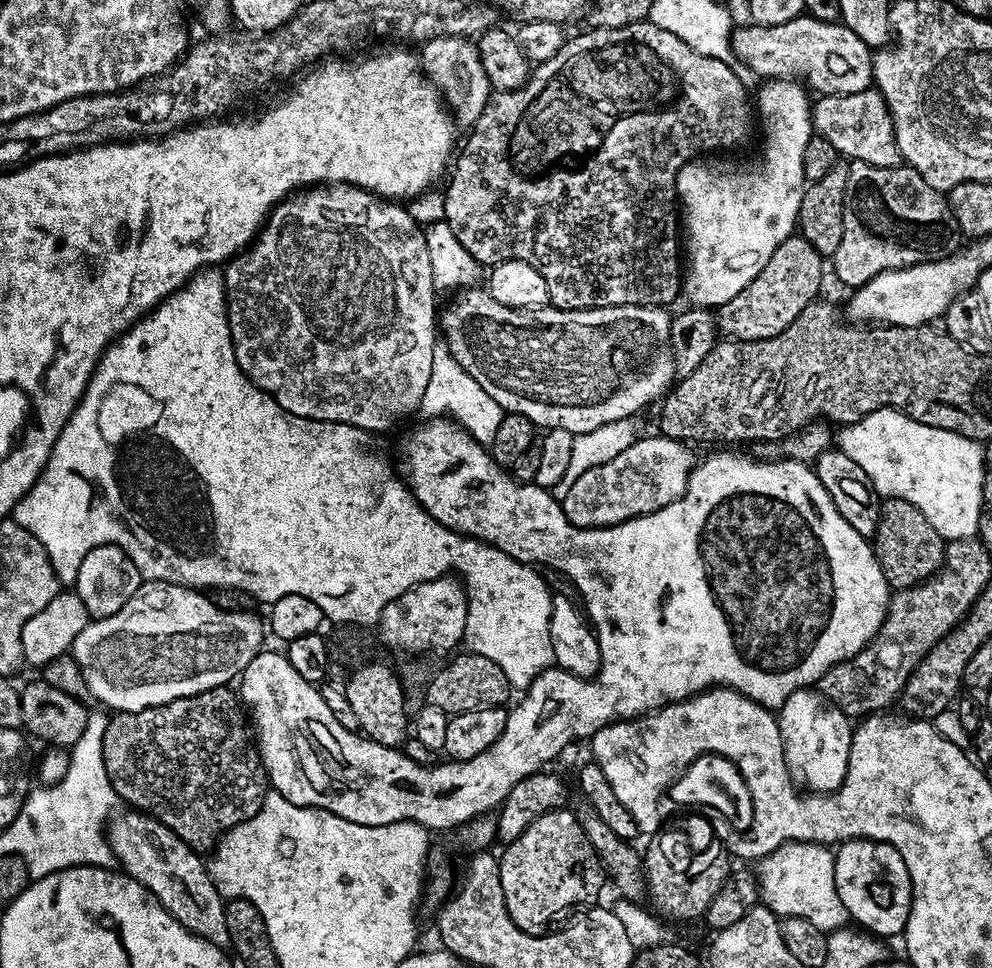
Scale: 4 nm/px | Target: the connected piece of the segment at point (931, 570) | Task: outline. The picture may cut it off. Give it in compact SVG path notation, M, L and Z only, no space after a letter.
M887 497L880 506L880 521L874 537L876 561L882 566L889 589L912 588L929 580L940 571L945 558L946 541L926 522L926 514L918 506L910 506L902 498Z

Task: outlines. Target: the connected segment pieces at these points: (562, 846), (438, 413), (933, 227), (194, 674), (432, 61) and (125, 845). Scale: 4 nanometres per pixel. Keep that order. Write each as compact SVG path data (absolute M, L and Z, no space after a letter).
M567 807L560 808L557 812L542 814L542 818L530 822L530 826L526 826L522 835L503 851L504 857L501 855L498 863L508 916L514 926L518 926L518 930L531 936L541 935L547 929L544 927L551 922L552 916L558 915L563 908L568 908L571 904L591 905L595 901L592 899L599 894L600 887L606 884L604 867L596 856L594 846L590 846L590 838L586 838L575 811Z
M446 346L437 347L434 354L434 366L430 370L430 383L426 385L426 394L422 398L419 411L425 412L428 418L451 418L464 431L469 432L479 444L491 446L494 434L498 434L498 426L506 414L470 374L450 354Z
M861 160L848 164L842 230L842 243L830 257L830 268L848 290L870 282L878 270L930 264L953 255L962 241L947 195L926 186L922 174L907 166L883 168Z
M145 580L141 583L139 590L134 594L134 598L130 598L130 602L126 602L126 606L122 606L122 610L118 610L118 614L101 616L87 624L82 630L82 634L78 634L78 638L74 638L70 655L72 659L78 662L80 673L90 690L93 701L99 702L101 700L105 704L103 707L105 709L112 708L111 711L113 713L137 712L138 710L153 708L154 706L162 706L166 702L174 702L183 696L193 696L199 692L209 692L211 688L223 688L231 685L237 677L243 674L248 663L265 647L265 621L263 624L252 612L227 612L224 608L216 608L215 602L207 600L204 596L207 595L203 591L195 588L187 588L181 584L167 584L166 582L158 582L157 580Z
M439 36L423 41L421 48L424 49L419 49L418 52L420 67L425 76L439 88L455 119L465 126L476 124L494 91L482 64L481 49L471 39L463 36Z
M139 810L117 811L107 821L108 844L119 867L151 891L160 904L188 932L206 938L219 948L231 947L226 925L225 900L209 876L205 857L162 822Z

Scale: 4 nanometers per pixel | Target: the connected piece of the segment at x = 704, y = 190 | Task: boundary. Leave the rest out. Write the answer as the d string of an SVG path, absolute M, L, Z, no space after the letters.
M773 80L759 85L760 93L755 93L754 104L758 109L758 120L764 123L764 140L768 144L797 144L797 148L764 148L760 152L760 161L753 168L743 168L736 160L712 160L716 158L693 158L686 166L682 166L682 170L676 175L676 194L678 197L679 207L682 209L682 228L688 231L688 244L686 240L686 271L682 276L682 292L686 297L689 296L691 303L697 308L719 309L720 305L730 302L730 298L734 298L734 294L738 294L738 290L746 287L750 281L758 275L766 266L766 262L770 262L770 258L774 254L774 250L778 250L778 246L782 246L782 242L786 242L786 238L793 235L797 231L798 221L800 218L800 207L802 206L802 194L806 187L804 179L804 167L802 166L802 158L804 157L804 149L800 145L806 145L811 142L814 135L812 127L812 104L808 100L809 93L805 91L799 83L792 80Z

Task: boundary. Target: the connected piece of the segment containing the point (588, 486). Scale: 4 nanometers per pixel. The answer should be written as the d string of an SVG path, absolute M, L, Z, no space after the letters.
M663 434L655 435L636 439L618 458L610 458L610 462L602 462L602 466L594 466L571 481L568 493L562 496L564 513L571 524L609 528L670 506L684 494L693 470L693 465L688 464L689 445Z

